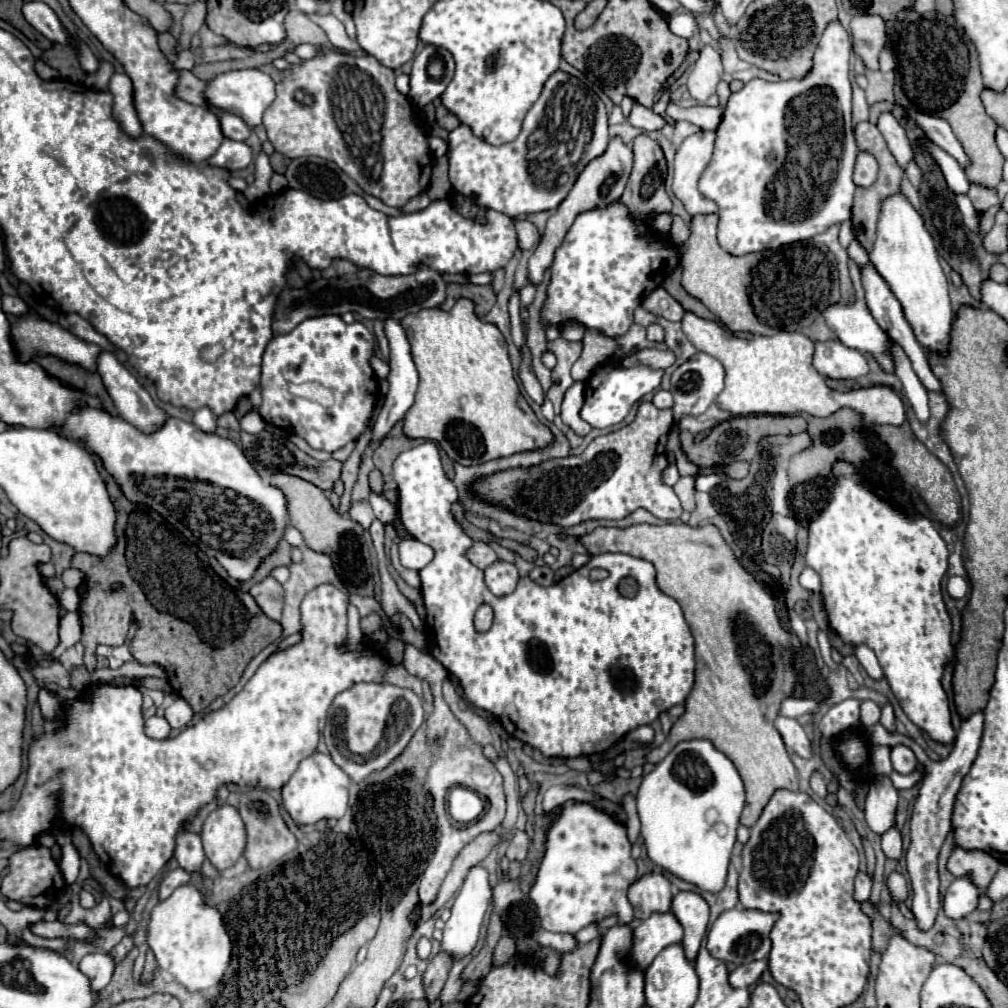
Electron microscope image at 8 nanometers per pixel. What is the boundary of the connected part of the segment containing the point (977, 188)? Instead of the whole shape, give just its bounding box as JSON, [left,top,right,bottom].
[968,184,1000,212]

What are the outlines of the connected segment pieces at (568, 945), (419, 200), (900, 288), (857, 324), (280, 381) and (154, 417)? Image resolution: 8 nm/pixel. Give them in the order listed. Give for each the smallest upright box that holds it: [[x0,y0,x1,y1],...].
[[536,930,580,952],[402,192,430,214],[870,194,954,358],[824,260,896,374],[260,316,378,452],[98,352,168,432]]

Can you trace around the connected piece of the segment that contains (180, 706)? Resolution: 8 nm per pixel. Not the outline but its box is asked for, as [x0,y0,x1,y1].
[164,698,194,730]

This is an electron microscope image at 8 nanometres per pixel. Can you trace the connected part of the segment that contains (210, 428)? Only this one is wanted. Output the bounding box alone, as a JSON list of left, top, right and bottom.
[192,408,216,432]

